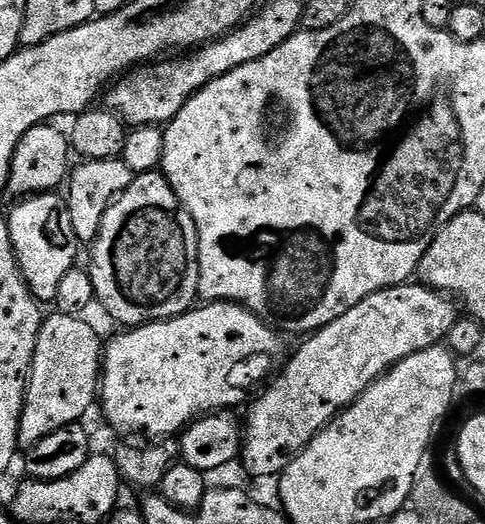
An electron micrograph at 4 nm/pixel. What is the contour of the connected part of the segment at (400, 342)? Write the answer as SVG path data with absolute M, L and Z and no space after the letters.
M396 285L375 295L367 295L367 299L351 307L347 315L306 336L302 340L305 342L298 347L297 354L294 357L292 354L284 362L280 372L252 398L253 406L252 401L248 406L249 418L246 416L243 421L243 448L240 456L240 460L245 461L246 471L253 477L276 478L284 473L286 467L308 447L311 439L315 439L319 431L326 429L342 409L355 403L363 395L363 391L374 385L386 371L394 369L400 361L427 347L442 344L448 338L451 327L459 320L458 306L453 306L449 301L452 300L448 296L427 285Z

